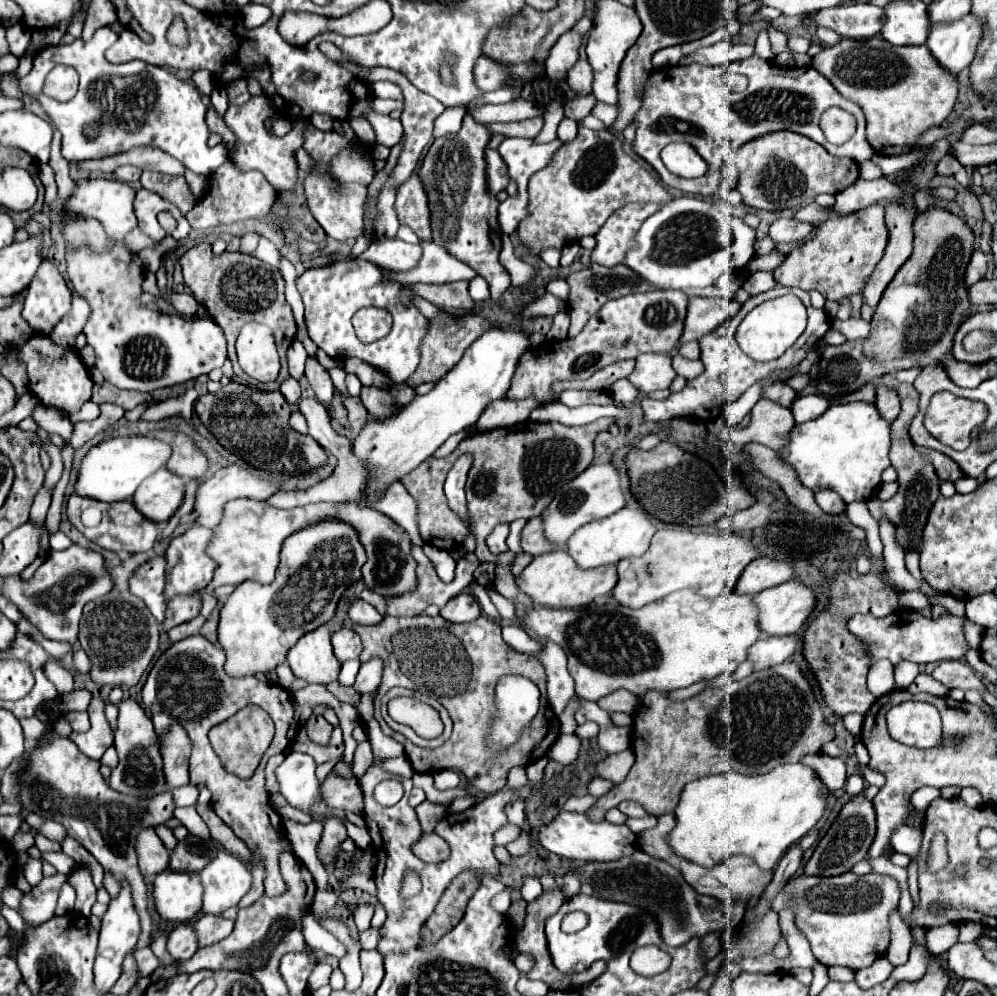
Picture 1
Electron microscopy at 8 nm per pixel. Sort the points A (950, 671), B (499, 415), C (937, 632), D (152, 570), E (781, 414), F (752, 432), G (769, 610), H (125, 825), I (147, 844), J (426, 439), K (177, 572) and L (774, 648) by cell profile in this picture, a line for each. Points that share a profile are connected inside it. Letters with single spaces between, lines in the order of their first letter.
A
B
C
D
E F
G
H
I
J
K
L

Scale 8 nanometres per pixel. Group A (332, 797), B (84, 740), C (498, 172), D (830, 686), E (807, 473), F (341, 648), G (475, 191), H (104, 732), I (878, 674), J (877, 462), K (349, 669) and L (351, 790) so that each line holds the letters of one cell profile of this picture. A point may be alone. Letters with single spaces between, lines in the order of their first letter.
A L
B H
C
D
E J
F
G
I
K

